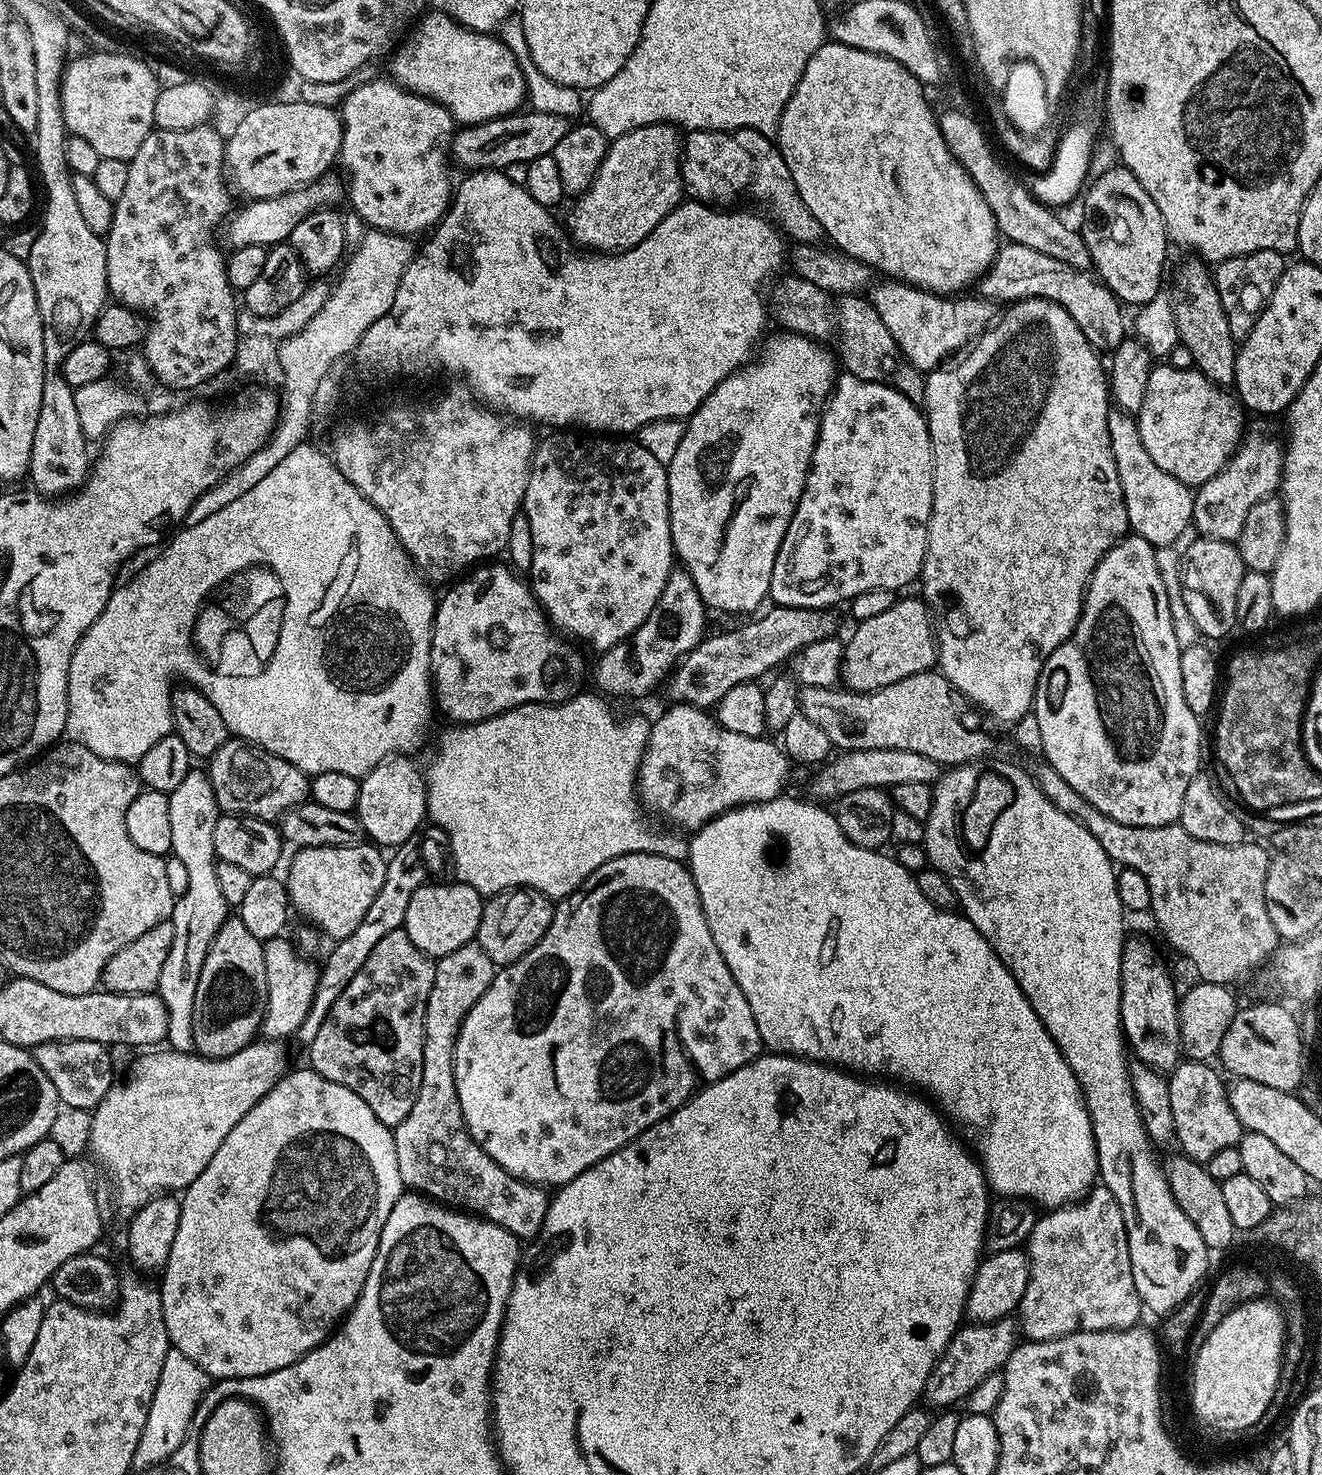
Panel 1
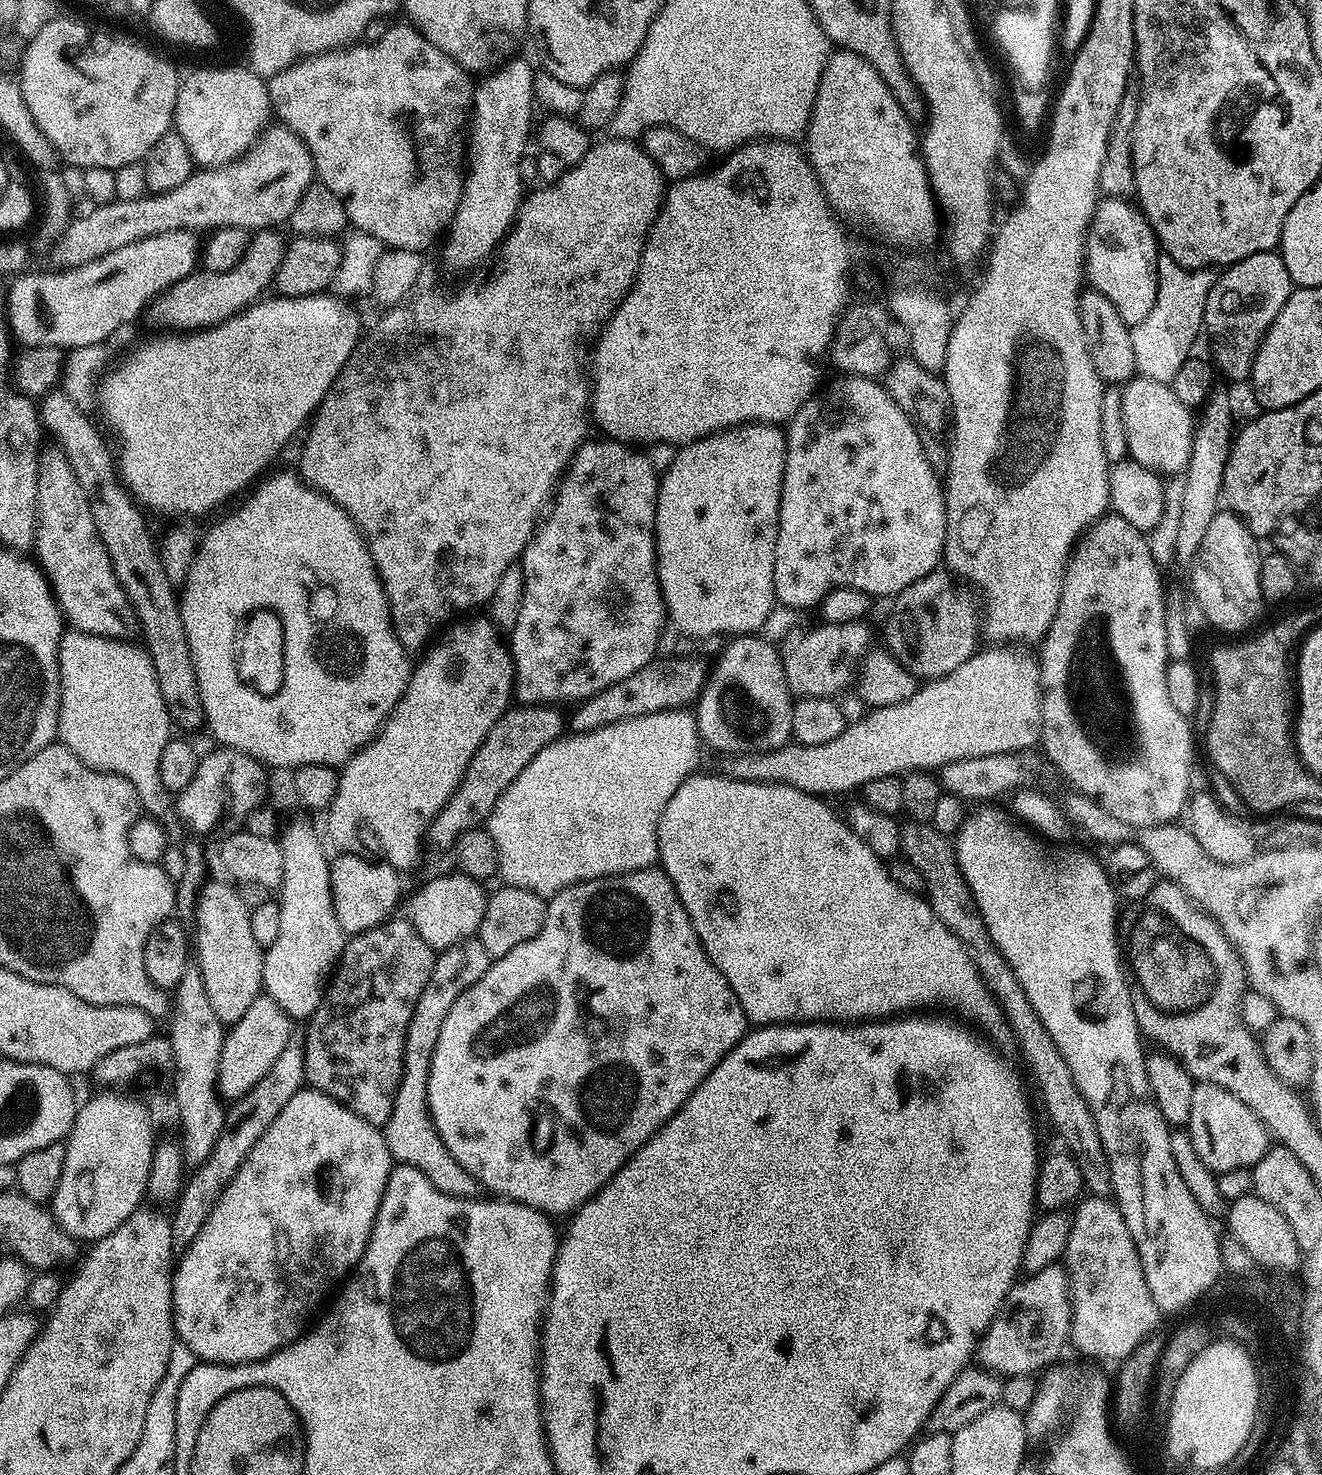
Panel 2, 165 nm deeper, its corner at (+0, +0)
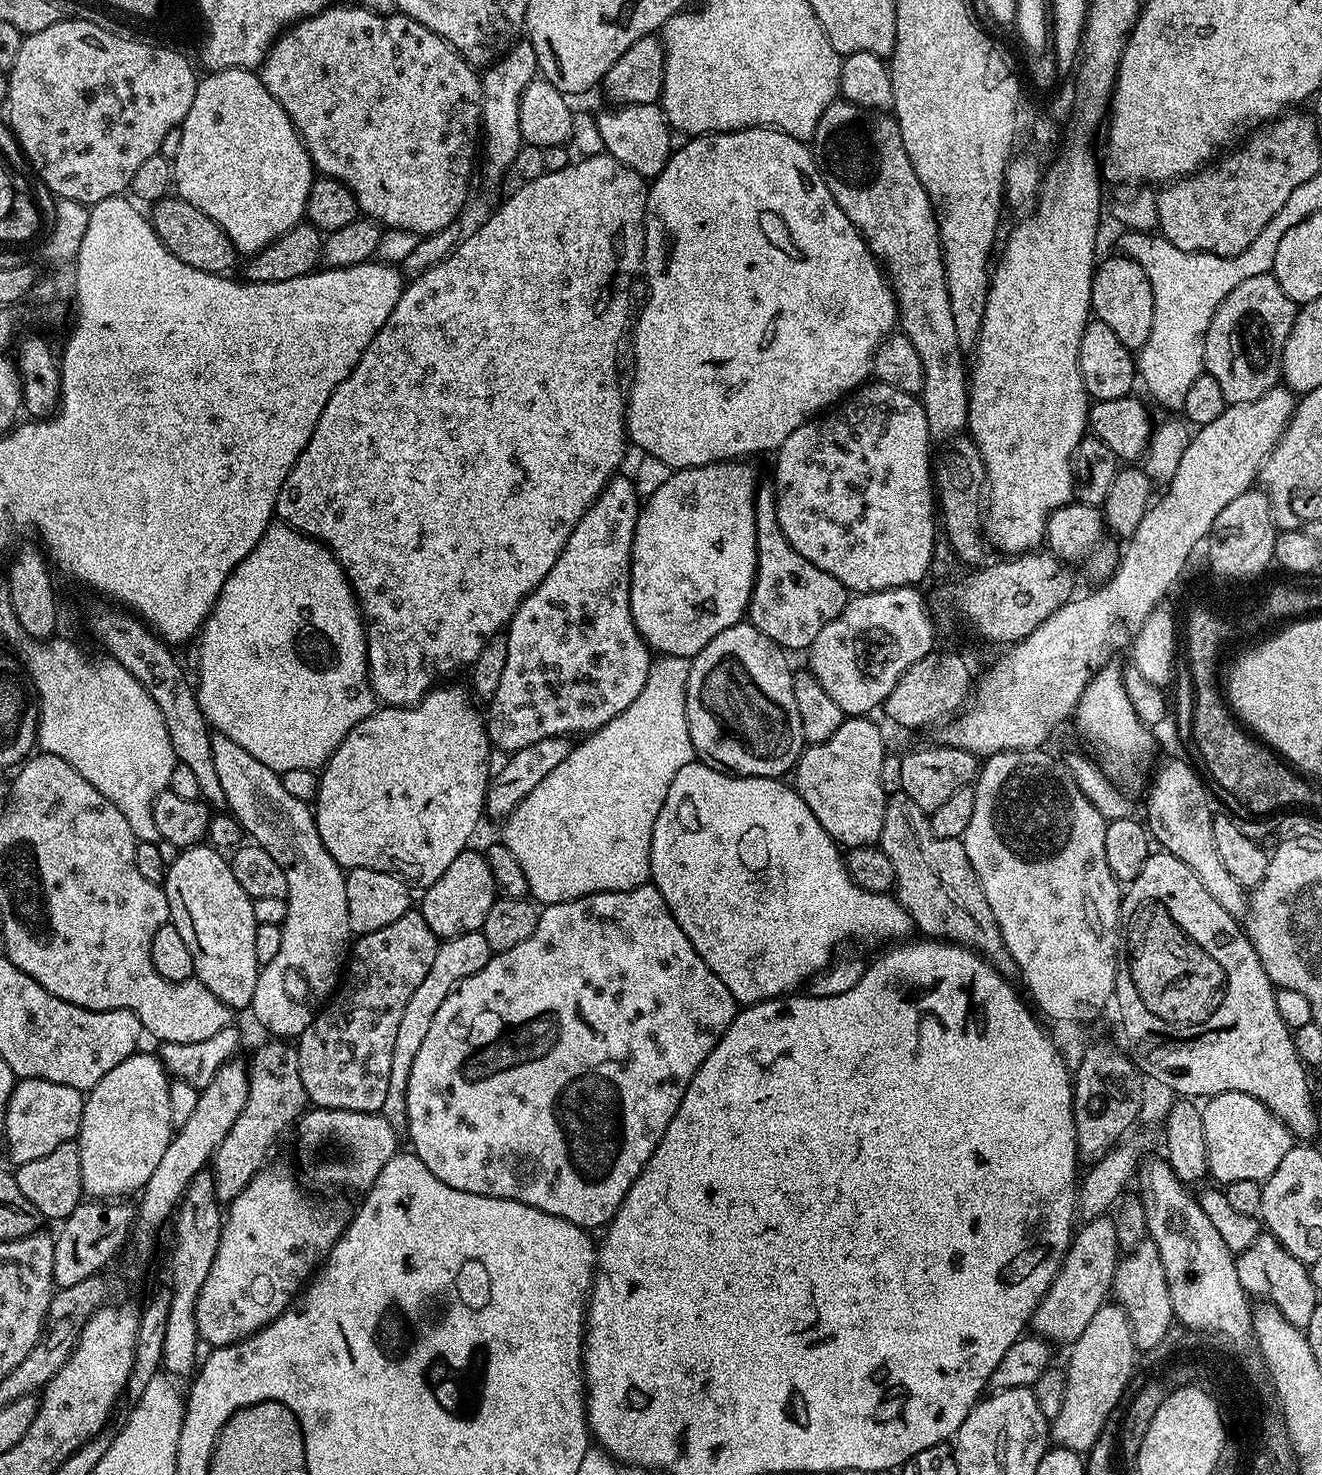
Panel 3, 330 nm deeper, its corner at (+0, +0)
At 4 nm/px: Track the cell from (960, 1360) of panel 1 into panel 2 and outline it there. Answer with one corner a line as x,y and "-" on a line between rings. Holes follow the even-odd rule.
1059,1263
1025,1275
1010,1290
1000,1313
990,1322
976,1347
979,1367
1001,1378
1018,1374
1040,1374
1061,1359
1060,1351
1070,1344
1072,1335
1072,1297
1068,1270

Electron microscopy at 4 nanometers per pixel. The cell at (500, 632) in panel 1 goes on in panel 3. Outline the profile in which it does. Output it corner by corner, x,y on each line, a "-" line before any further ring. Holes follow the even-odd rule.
437,686
431,692
421,698
420,703
412,705
410,708
390,708
381,707
367,716
334,750
334,754
328,759
328,763
323,765
318,776
316,785
316,798
314,801
314,815
316,818
316,829
326,846
326,850
336,859
336,863
345,870
354,868
369,868
370,870
382,870
391,872
394,876
399,876
405,881
417,884
420,890
429,888
442,874
446,874
446,866
458,858
460,852
469,847
468,839
476,832
476,827
480,824
480,816
485,815
484,799
488,793
488,782
490,771
488,772
488,752
490,745
488,742
488,730
482,723
482,716
470,710
468,706
469,693
463,692
460,688
444,688

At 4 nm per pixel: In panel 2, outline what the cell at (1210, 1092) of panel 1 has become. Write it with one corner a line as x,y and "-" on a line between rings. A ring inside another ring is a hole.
1197,1083
1190,1098
1190,1118
1186,1125
1188,1137
1198,1150
1198,1158
1210,1166
1214,1173
1229,1172
1239,1168
1251,1168
1268,1153
1270,1133
1264,1123
1246,1106
1238,1102
1234,1094
1213,1084

